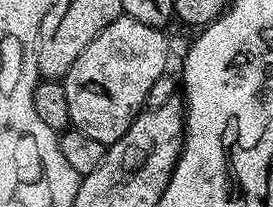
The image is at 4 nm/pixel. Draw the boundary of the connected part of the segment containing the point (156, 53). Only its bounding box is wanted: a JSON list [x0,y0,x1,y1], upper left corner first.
[62,16,168,147]

